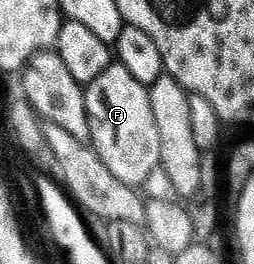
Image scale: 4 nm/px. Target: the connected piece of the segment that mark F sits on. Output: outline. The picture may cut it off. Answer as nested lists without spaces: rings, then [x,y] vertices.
[[[120,62],[110,63],[99,78],[95,78],[85,88],[85,101],[89,115],[89,135],[91,147],[97,156],[119,178],[119,182],[130,186],[144,185],[149,177],[158,171],[161,162],[161,139],[159,126],[155,122],[155,110],[151,106],[149,88],[141,84]]]

